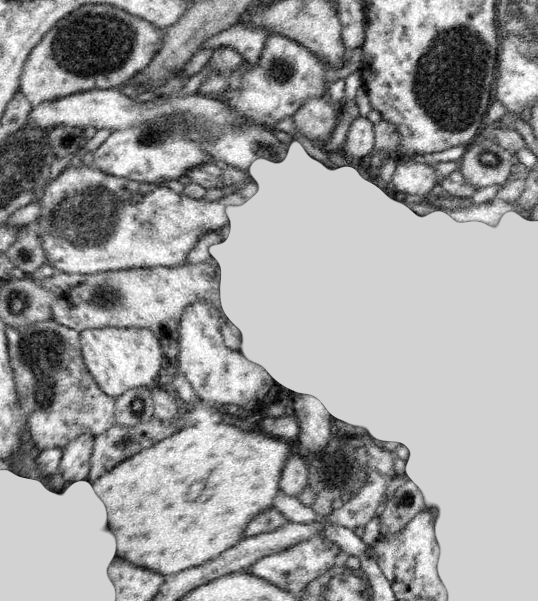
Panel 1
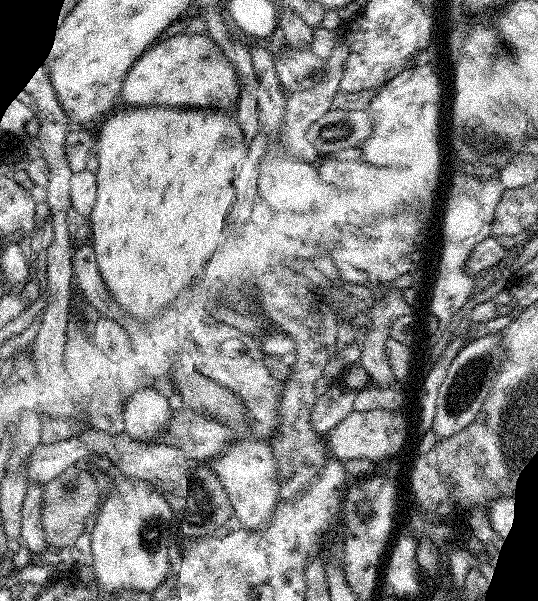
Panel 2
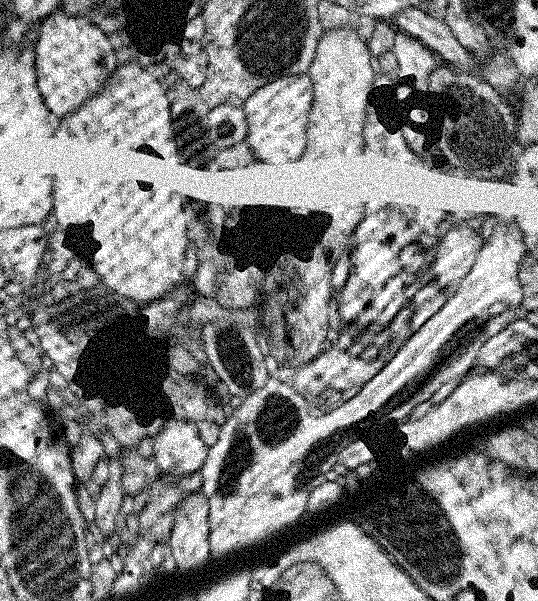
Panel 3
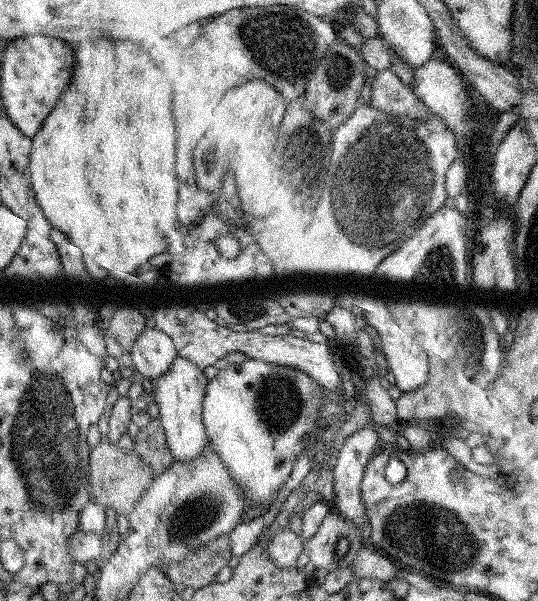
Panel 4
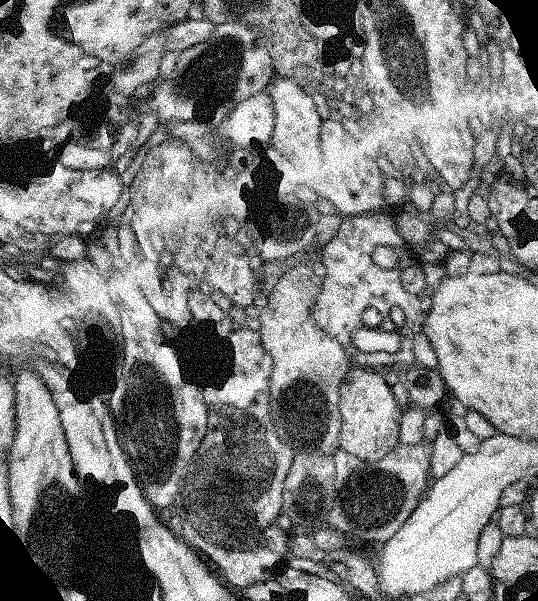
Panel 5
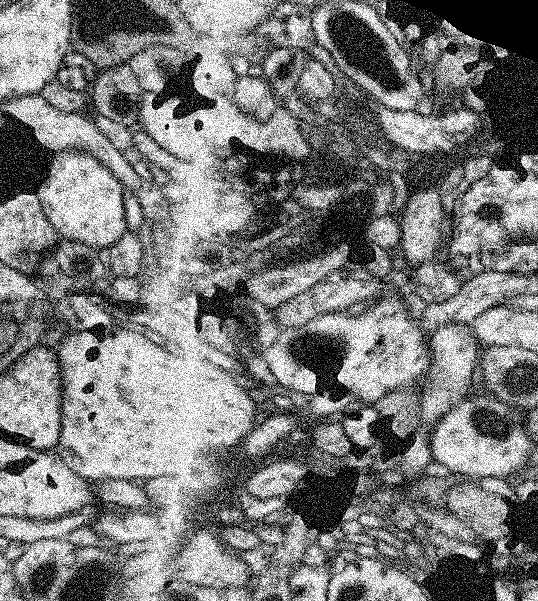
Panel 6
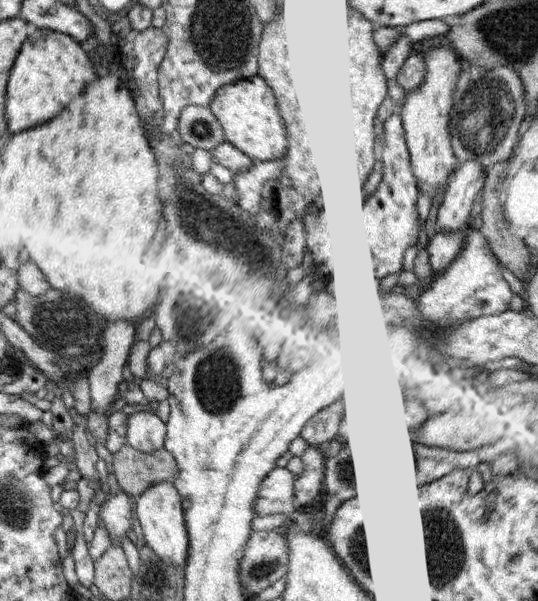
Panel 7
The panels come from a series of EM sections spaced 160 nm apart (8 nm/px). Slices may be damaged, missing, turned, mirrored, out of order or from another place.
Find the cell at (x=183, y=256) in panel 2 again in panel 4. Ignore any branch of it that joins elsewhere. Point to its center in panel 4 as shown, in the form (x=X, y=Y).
(x=103, y=172)

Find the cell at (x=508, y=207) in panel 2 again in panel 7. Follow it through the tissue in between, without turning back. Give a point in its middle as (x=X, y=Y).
(x=457, y=204)

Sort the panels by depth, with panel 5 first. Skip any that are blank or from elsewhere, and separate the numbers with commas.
5, 4, 1, 3, 7, 6, 2

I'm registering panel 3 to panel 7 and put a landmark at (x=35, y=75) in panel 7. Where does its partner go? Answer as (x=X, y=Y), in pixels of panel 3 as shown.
(x=70, y=68)

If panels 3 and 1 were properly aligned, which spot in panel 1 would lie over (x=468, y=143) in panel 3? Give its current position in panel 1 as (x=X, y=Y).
(x=29, y=167)

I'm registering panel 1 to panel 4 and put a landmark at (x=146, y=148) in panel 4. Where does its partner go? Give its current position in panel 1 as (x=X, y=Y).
(x=139, y=475)

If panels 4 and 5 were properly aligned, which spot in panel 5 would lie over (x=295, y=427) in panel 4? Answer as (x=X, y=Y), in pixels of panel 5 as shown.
(x=182, y=137)

